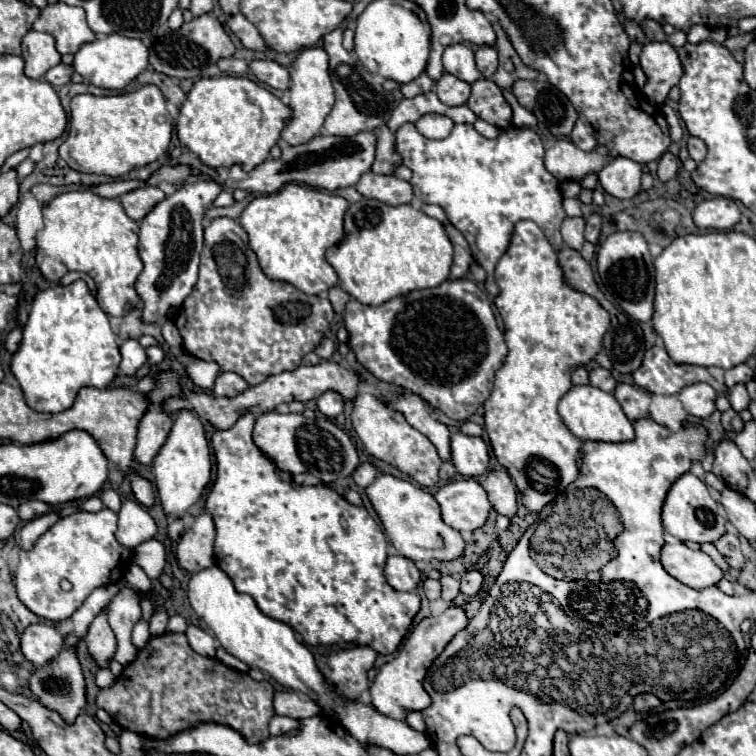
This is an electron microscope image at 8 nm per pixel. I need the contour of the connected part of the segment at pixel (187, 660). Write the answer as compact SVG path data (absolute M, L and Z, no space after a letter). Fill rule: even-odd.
M167 632L163 636L153 636L149 644L137 652L137 658L125 666L123 674L115 680L113 686L97 694L97 706L109 712L109 716L125 730L147 738L169 738L177 732L189 730L201 722L217 722L231 726L241 732L249 744L259 744L269 738L269 720L273 718L273 686L269 680L257 682L249 674L237 672L217 658L207 658L191 650L185 634Z

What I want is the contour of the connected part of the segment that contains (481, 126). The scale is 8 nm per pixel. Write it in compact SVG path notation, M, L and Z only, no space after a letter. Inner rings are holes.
M478 119L474 123L474 128L483 136L486 138L497 138L499 134L502 132L501 129L489 124L488 122L485 122L482 119Z

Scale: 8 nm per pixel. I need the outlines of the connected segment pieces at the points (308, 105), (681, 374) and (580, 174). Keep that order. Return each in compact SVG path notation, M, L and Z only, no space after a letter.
M313 46L305 48L297 54L297 58L289 66L289 108L291 116L285 122L285 128L281 132L281 138L287 144L301 144L309 142L321 132L321 126L331 112L335 102L331 78L329 78L329 60L323 48Z
M653 346L645 352L643 364L639 370L633 372L635 384L651 394L673 394L677 396L681 388L695 384L695 382L707 382L711 384L719 396L727 396L727 388L717 382L707 368L703 366L689 366L689 364L673 364L661 346Z
M557 140L553 148L545 152L545 170L553 174L559 182L581 180L589 172L599 172L611 158L605 146L597 146L591 152L583 152L569 140Z

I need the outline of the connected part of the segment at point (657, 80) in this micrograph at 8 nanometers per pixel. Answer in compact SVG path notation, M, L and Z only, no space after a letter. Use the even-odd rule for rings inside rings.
M651 42L643 46L639 58L641 58L641 68L647 76L647 82L643 86L643 96L651 104L661 106L669 90L679 84L679 78L683 74L679 56L669 42Z

